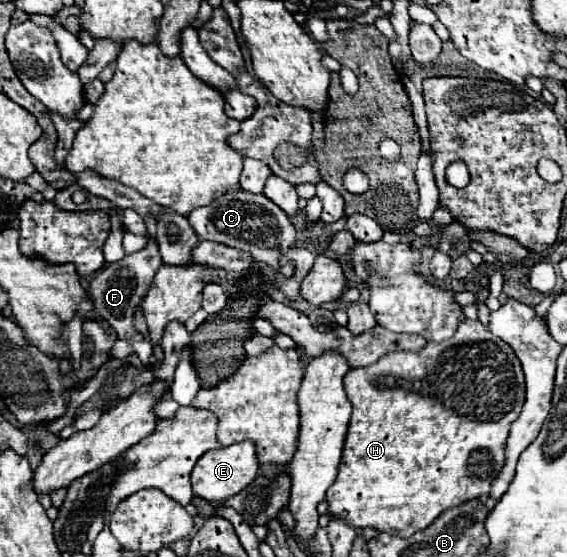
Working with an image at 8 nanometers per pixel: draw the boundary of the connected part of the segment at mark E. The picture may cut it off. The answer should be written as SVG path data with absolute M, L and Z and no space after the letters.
M245 440L225 448L209 450L203 458L199 458L199 462L191 472L191 484L193 492L199 498L209 502L225 502L227 498L239 494L249 482L253 482L257 478L257 472L259 472L259 462L255 458L255 444Z

